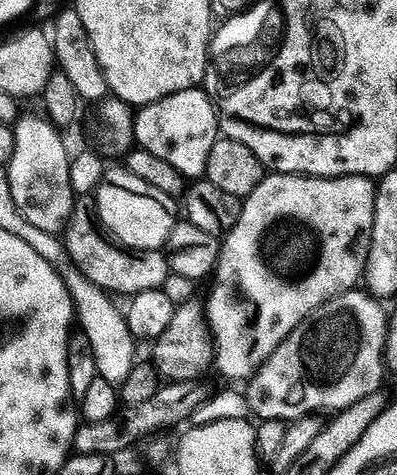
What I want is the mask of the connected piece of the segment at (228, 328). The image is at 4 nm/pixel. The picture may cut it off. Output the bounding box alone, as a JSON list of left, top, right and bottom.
[203,173,375,381]

